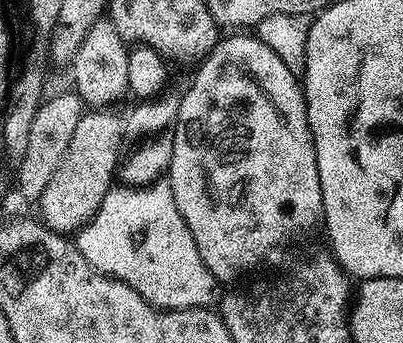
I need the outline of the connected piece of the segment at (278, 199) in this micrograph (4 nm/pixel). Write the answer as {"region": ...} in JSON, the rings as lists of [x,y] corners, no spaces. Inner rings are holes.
{"region":[[[225,35],[220,38],[215,48],[209,50],[205,61],[197,69],[189,90],[181,93],[181,106],[179,107],[176,125],[174,126],[174,154],[171,155],[167,170],[167,180],[171,191],[175,195],[175,205],[187,223],[191,235],[195,239],[195,247],[199,247],[199,255],[203,263],[207,263],[207,271],[211,271],[214,282],[237,281],[244,273],[260,267],[264,261],[269,261],[284,245],[289,245],[300,233],[309,233],[313,228],[320,226],[323,221],[321,208],[321,184],[319,183],[319,167],[313,146],[313,136],[309,130],[309,120],[305,110],[305,90],[298,74],[292,73],[255,35]]]}

